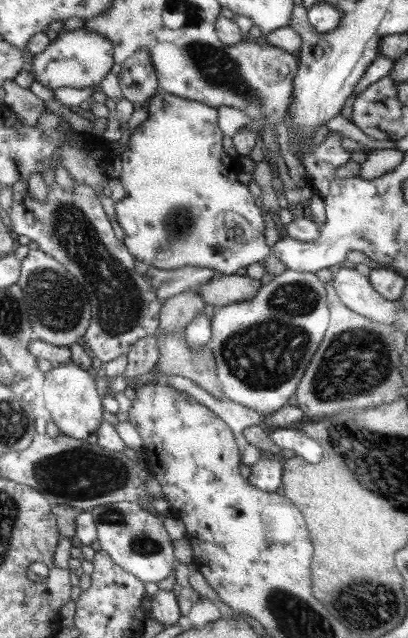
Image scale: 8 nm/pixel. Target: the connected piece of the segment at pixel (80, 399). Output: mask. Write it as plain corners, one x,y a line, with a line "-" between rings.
73,361
53,365
53,369
45,375
43,395
55,426
62,435
72,439
87,440
90,435
100,430
103,407
101,407
101,397
97,395
95,389
95,379
87,371
77,367

